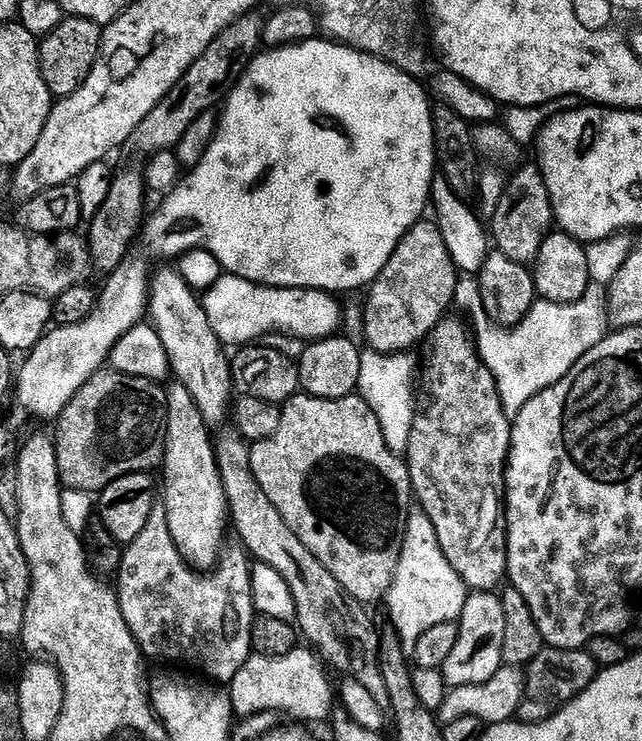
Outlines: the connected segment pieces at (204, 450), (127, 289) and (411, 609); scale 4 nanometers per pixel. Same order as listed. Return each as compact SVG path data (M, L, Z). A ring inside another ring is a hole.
M172 382L172 385L167 385L166 388L166 403L168 406L168 425L166 426L166 438L164 439L164 463L162 465L162 473L164 472L164 492L162 488L162 507L166 514L166 522L170 526L170 534L174 538L174 542L178 546L178 550L183 554L185 560L197 570L210 570L215 562L221 559L222 547L220 543L224 540L224 527L228 528L230 524L229 510L227 496L223 490L222 478L219 476L219 467L216 462L216 451L214 449L214 443L208 434L210 431L210 425L204 420L203 414L200 411L200 407L194 402L194 398L190 394L190 390L185 384L179 382Z
M125 258L120 267L107 277L108 285L99 290L98 299L88 314L86 314L78 323L72 325L57 325L39 340L39 342L27 353L26 362L21 370L19 367L16 376L16 385L14 396L17 396L16 404L23 408L29 417L36 417L40 420L49 420L49 422L59 419L59 416L69 405L71 398L86 384L86 382L107 363L107 356L111 345L123 338L131 328L138 327L145 323L146 313L148 311L148 290L150 287L150 274L142 261Z
M414 508L408 515L407 532L404 535L403 550L398 570L385 599L392 624L405 649L413 649L415 641L426 630L448 622L456 622L468 597L468 589L461 576L446 561L438 542L437 532L429 516L420 508Z

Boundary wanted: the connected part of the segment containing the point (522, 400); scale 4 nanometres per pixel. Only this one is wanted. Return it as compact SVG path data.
M464 278L456 285L455 307L472 315L476 351L496 379L504 411L515 414L542 390L553 387L604 339L609 329L608 294L603 287L593 286L573 304L555 304L537 299L531 310L513 328L493 324L486 314L475 279Z

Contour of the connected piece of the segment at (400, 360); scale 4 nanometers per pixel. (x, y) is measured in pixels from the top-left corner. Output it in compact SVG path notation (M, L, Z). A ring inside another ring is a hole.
M371 350L361 351L360 361L362 370L360 371L360 386L358 389L359 396L364 399L374 410L378 418L378 426L382 426L382 438L386 438L386 446L397 454L407 453L408 439L412 429L412 417L414 415L414 404L412 408L412 387L418 384L418 364L411 360L408 354L385 354L383 352L373 352Z

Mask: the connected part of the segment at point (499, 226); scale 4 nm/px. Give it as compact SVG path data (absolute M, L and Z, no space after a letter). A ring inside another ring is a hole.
M539 163L524 164L507 179L501 200L494 204L494 210L490 236L495 251L519 264L531 265L538 250L542 250L542 242L554 228L552 199Z

